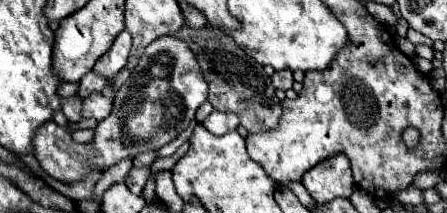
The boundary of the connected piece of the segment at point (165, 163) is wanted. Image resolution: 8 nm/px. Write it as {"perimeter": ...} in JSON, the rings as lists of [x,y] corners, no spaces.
{"perimeter":[[[185,142],[173,155],[157,159],[151,167],[151,173],[156,174],[164,169],[172,170],[177,161],[186,154],[189,146],[189,142]]]}

